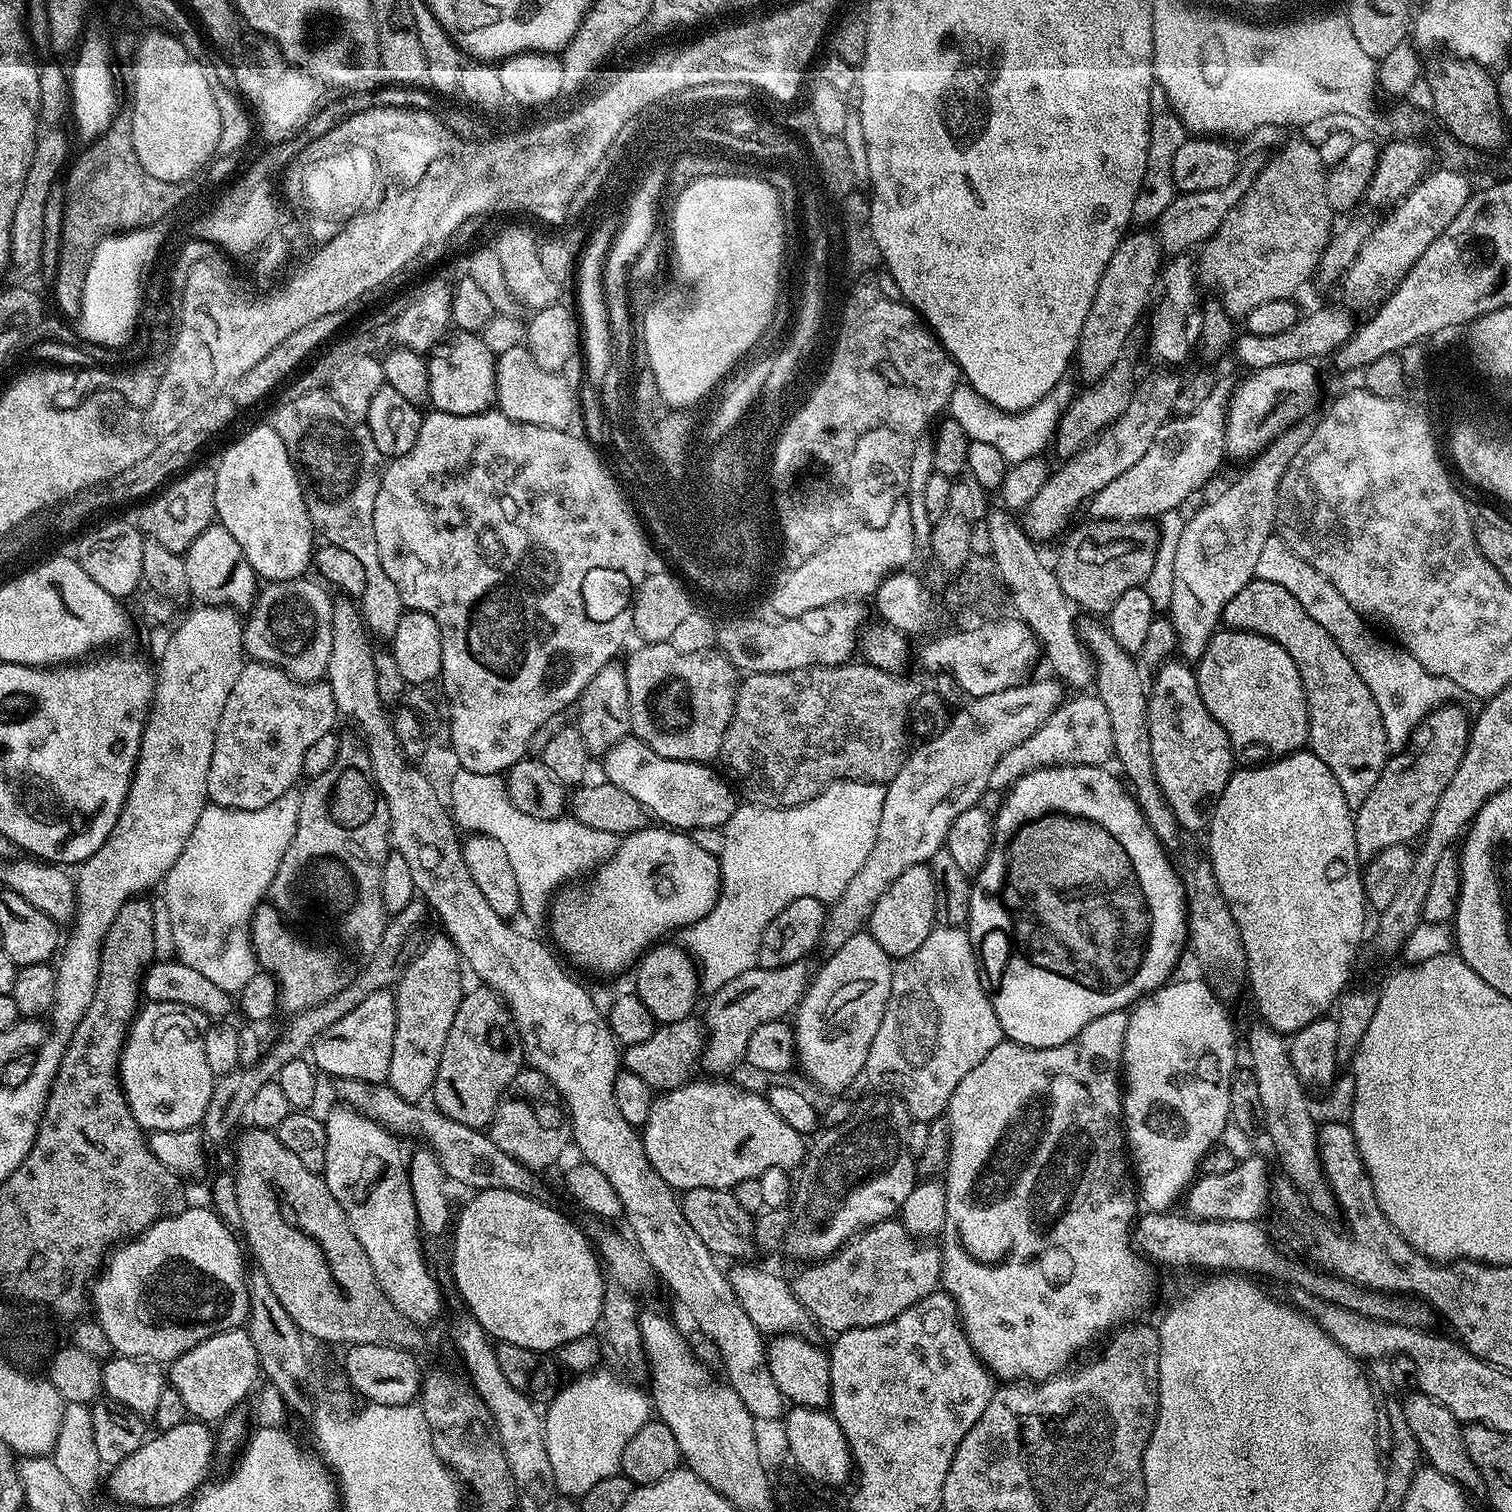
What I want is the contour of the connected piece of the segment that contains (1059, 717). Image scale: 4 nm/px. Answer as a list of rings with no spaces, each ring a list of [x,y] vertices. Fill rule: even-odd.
[[[1076,694],[1073,698],[1065,699],[1059,708],[1053,710],[1050,718],[1030,738],[1024,742],[1018,742],[1002,758],[998,758],[993,772],[990,774],[989,789],[994,793],[1007,793],[1026,774],[1030,774],[1039,768],[1059,768],[1061,764],[1077,764],[1078,766],[1107,765],[1112,750],[1112,727],[1110,726],[1110,714],[1102,703],[1099,695]]]

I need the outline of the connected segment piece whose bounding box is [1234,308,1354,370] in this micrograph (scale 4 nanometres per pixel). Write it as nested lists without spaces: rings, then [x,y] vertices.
[[[1320,308],[1317,312],[1312,312],[1308,317],[1297,319],[1290,330],[1282,330],[1278,334],[1254,334],[1245,331],[1244,336],[1237,335],[1234,340],[1234,354],[1236,360],[1244,370],[1267,370],[1275,364],[1293,364],[1299,360],[1305,362],[1315,361],[1315,356],[1331,357],[1337,348],[1352,336],[1354,323],[1344,312],[1339,312],[1336,308]]]

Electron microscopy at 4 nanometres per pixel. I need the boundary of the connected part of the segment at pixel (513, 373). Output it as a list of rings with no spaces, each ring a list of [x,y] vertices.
[[[526,346],[506,350],[496,357],[496,404],[498,411],[514,422],[522,422],[530,426],[546,426],[550,430],[568,430],[573,426],[572,419],[578,416],[578,396],[563,380],[560,372],[551,372],[538,364],[534,354]]]

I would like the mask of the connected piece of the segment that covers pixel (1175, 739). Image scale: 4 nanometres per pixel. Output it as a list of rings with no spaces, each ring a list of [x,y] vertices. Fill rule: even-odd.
[[[1180,658],[1165,660],[1155,669],[1156,681],[1151,681],[1148,697],[1148,725],[1150,726],[1150,750],[1154,762],[1154,774],[1166,802],[1174,810],[1176,820],[1185,833],[1207,829],[1212,811],[1222,798],[1222,790],[1226,790],[1226,782],[1234,771],[1232,747],[1228,741],[1226,730],[1206,710],[1206,702],[1202,702],[1202,694],[1198,690],[1196,674],[1191,663]]]

